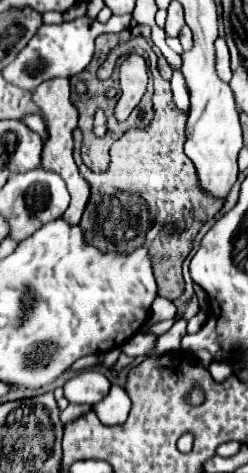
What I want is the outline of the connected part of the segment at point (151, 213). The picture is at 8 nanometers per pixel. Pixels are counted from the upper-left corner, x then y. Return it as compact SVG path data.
M141 36L131 38L129 42L119 44L115 50L111 50L107 60L101 64L97 76L105 80L105 74L113 72L117 58L135 50L143 50L149 62L149 70L154 79L152 103L155 116L149 126L127 130L127 148L111 146L109 170L101 174L91 172L83 164L79 152L81 136L77 134L75 162L83 178L91 184L91 200L79 226L85 234L85 242L99 248L101 252L133 252L139 246L149 248L159 296L177 300L185 290L181 264L191 250L191 242L201 224L213 218L221 210L225 200L213 198L199 186L195 164L183 152L187 112L175 106L171 86L159 74L158 58Z

